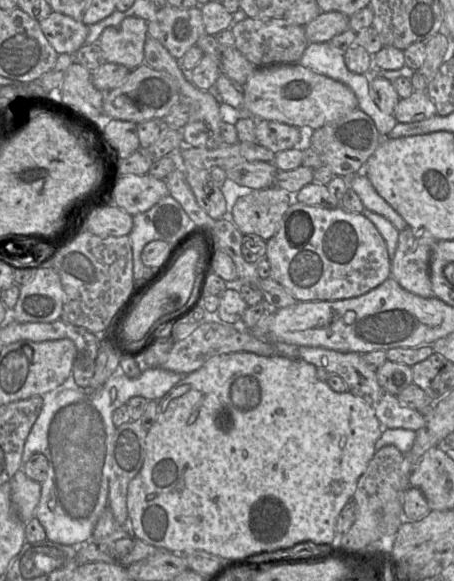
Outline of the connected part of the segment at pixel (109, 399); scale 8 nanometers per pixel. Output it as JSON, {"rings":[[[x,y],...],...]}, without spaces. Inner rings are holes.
{"rings":[[[145,368],[138,378],[115,373],[96,391],[63,384],[42,396],[43,407],[26,439],[20,469],[35,453],[42,453],[48,459],[48,472],[41,483],[40,502],[35,511],[35,517],[45,528],[47,540],[79,547],[91,539],[96,522],[108,505],[112,439],[116,430],[112,420],[114,411],[132,397],[141,396],[149,401],[162,399],[186,375],[162,368]]]}

